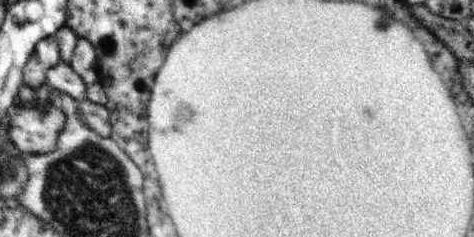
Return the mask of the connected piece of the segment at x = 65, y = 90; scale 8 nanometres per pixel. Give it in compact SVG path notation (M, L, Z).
M60 60L56 67L46 72L47 84L52 89L56 88L62 95L70 95L75 101L88 100L86 97L86 83L76 73L71 65L66 65Z

